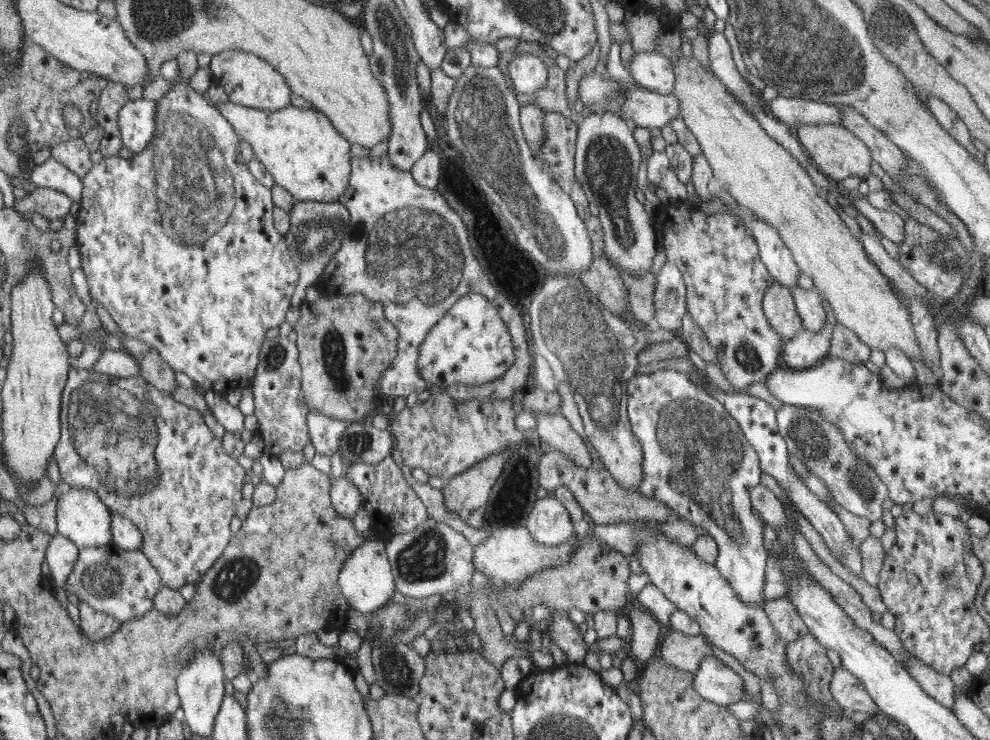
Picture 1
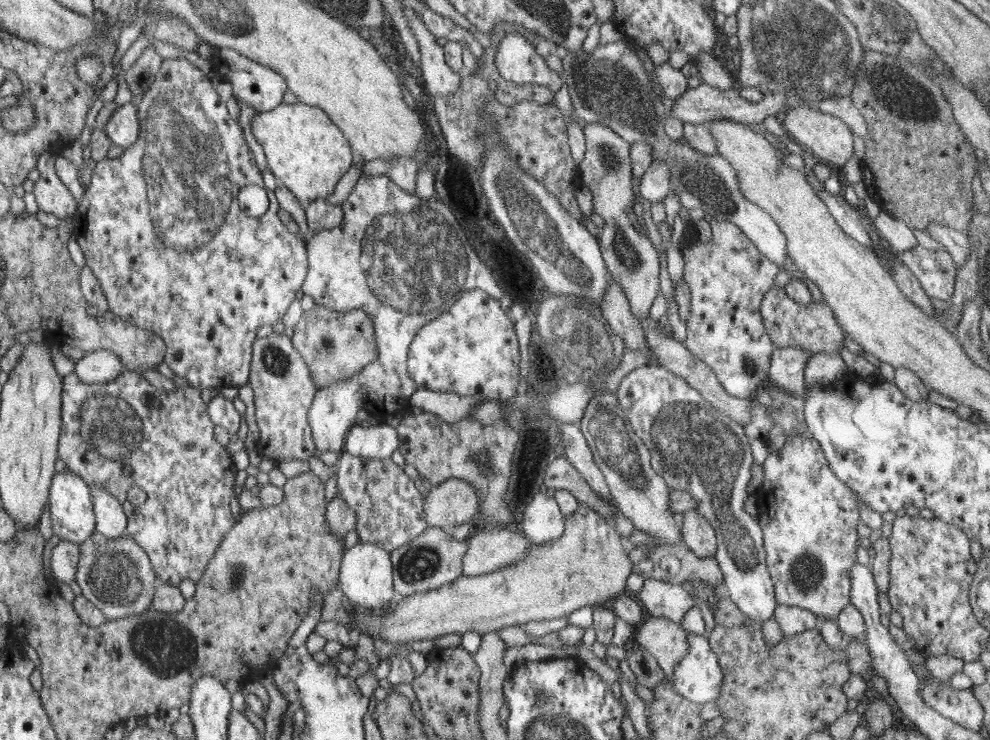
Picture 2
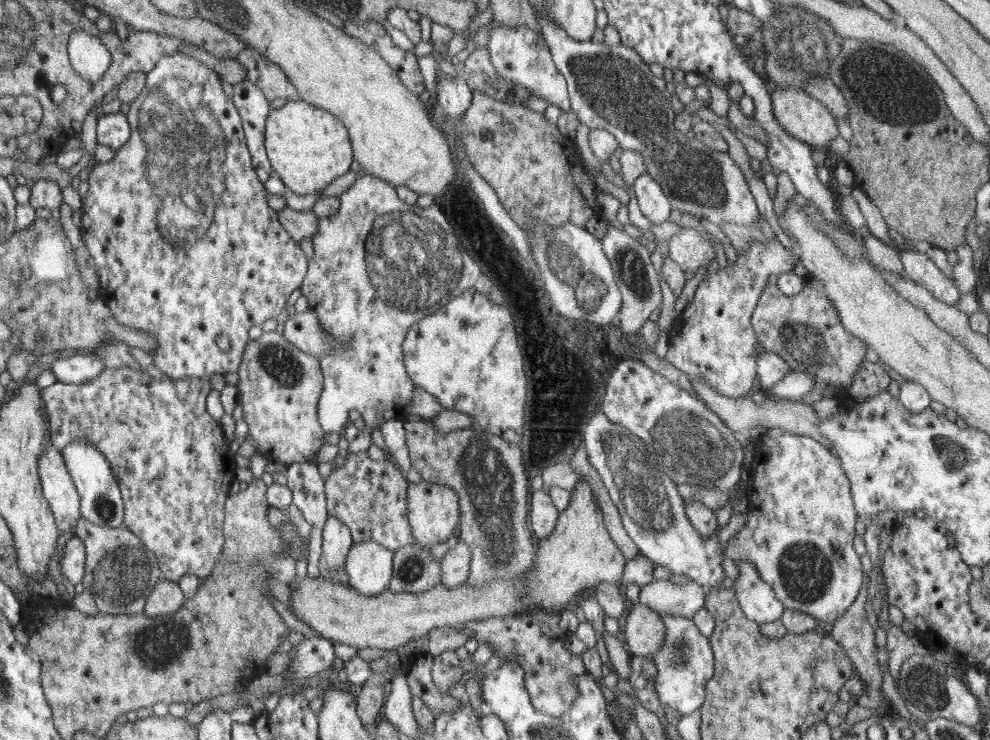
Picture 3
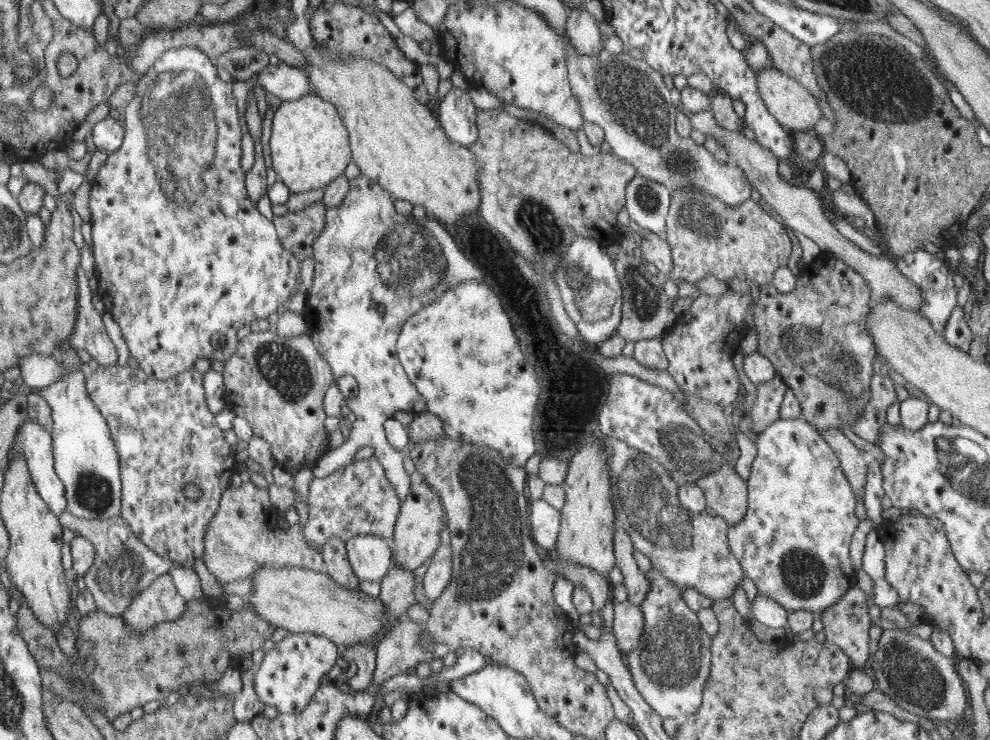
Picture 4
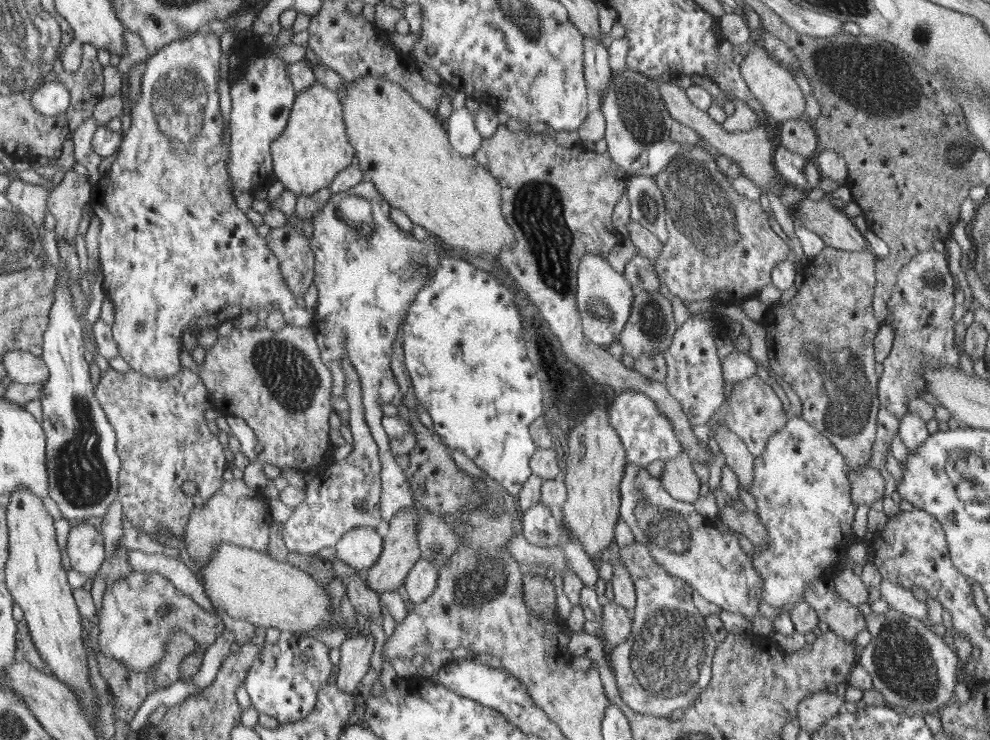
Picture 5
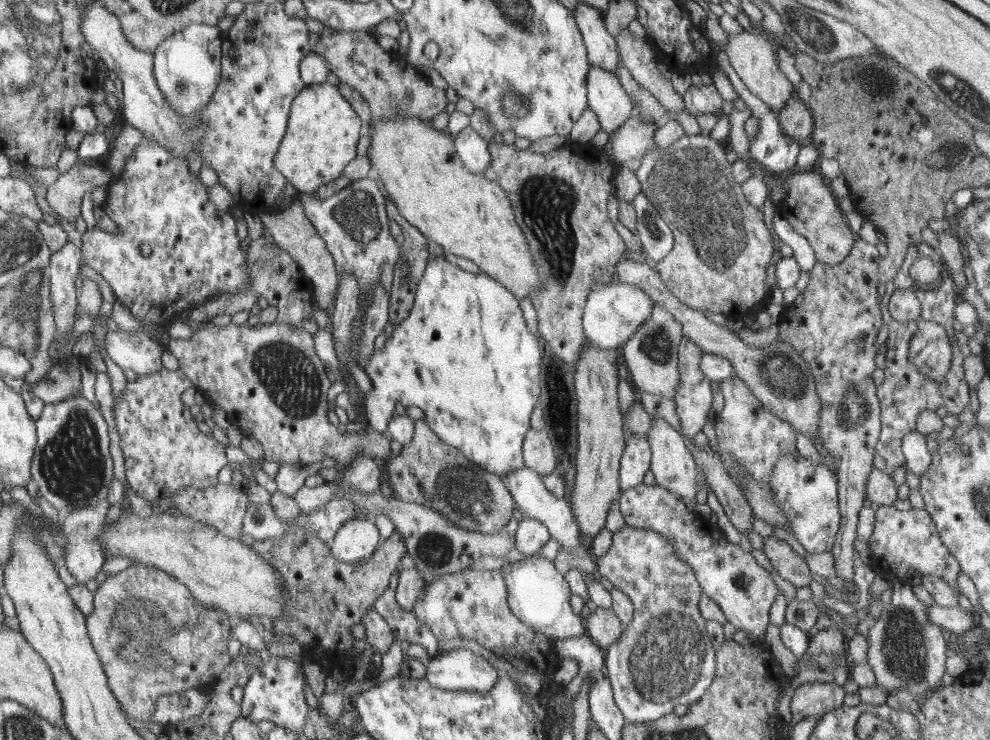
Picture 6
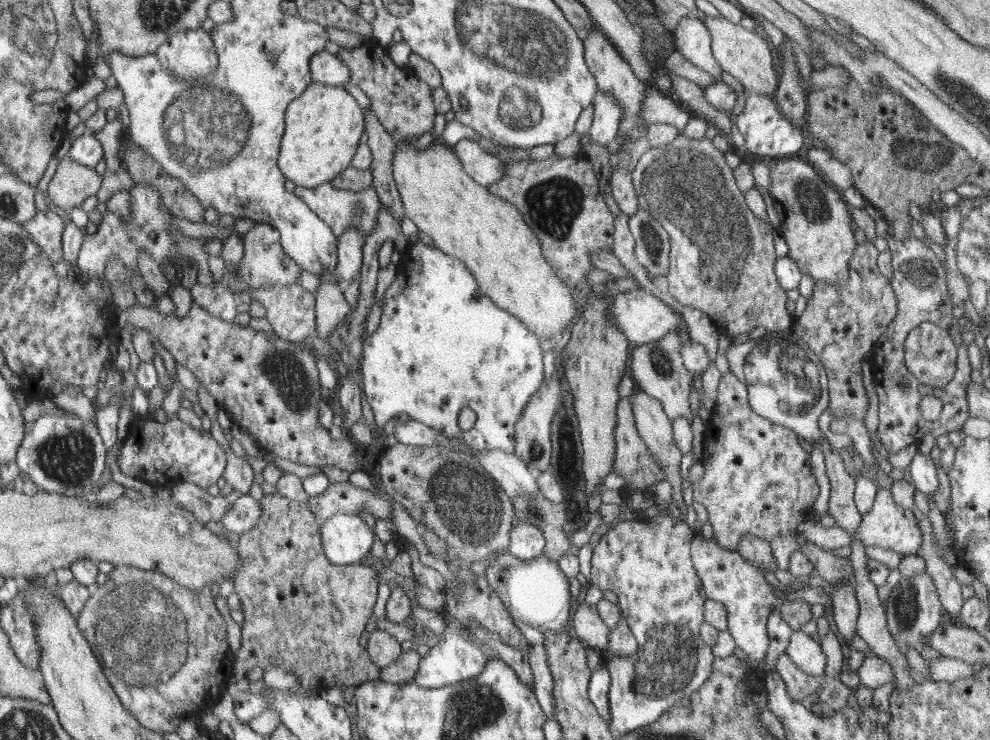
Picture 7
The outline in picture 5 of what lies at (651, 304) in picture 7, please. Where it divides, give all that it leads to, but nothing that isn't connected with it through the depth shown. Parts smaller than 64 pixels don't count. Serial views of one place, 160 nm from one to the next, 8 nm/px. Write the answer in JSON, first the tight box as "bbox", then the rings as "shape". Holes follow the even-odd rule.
{"bbox":[576,255,634,348],"shape":[[[584,255],[578,266],[576,297],[580,317],[583,318],[583,332],[595,347],[603,348],[619,340],[619,334],[630,318],[634,287],[619,272],[609,258]]]}

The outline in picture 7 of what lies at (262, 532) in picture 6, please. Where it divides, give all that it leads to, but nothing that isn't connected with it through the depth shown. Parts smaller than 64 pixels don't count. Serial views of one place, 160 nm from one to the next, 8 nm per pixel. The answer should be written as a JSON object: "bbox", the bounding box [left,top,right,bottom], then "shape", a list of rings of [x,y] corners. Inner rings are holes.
{"bbox":[222,495,262,535],"shape":[[[242,495],[232,506],[232,509],[222,517],[222,527],[235,534],[244,535],[248,533],[254,524],[258,523],[258,517],[262,513],[260,500],[251,495]]]}

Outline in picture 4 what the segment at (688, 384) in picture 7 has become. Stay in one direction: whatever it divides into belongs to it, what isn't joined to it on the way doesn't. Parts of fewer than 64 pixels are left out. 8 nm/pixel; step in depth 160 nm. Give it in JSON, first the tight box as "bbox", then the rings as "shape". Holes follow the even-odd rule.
{"bbox":[609,241,678,343],"shape":[[[621,241],[609,244],[609,253],[614,259],[620,284],[623,285],[623,312],[617,333],[627,342],[636,343],[639,340],[650,340],[666,335],[666,332],[674,326],[678,316],[668,306],[668,298],[660,280],[656,278],[656,274],[648,270],[649,262],[644,257],[638,258],[633,252],[629,253],[622,248]]]}

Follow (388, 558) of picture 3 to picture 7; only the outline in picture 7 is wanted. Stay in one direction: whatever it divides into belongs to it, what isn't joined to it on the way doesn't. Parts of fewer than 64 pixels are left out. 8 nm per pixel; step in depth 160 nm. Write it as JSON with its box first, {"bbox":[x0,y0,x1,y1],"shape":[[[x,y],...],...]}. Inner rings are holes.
{"bbox":[320,513,374,565],"shape":[[[339,513],[320,527],[323,554],[334,565],[352,565],[372,548],[374,534],[358,515]]]}

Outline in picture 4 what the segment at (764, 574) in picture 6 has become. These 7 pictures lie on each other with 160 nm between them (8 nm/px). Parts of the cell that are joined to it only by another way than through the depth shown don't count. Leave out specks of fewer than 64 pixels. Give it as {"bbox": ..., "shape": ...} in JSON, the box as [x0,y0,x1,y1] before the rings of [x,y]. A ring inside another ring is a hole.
{"bbox":[603,437,746,601],"shape":[[[606,437],[605,444],[603,454],[611,471],[616,523],[625,529],[634,547],[677,586],[694,588],[713,601],[731,599],[746,575],[728,547],[730,527],[726,520],[684,509],[670,472],[652,456],[614,437]]]}

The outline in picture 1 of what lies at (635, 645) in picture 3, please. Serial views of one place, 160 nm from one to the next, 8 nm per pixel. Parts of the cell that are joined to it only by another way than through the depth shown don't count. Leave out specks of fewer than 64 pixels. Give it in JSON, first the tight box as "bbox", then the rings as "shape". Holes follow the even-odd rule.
{"bbox":[657,627,713,673],"shape":[[[667,627],[658,645],[657,656],[676,669],[694,673],[704,657],[712,657],[713,654],[702,634],[688,636]]]}

